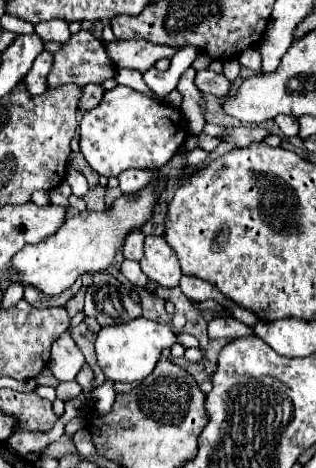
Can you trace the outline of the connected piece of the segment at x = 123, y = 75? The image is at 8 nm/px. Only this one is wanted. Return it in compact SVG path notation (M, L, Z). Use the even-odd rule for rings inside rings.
M125 68L118 69L116 74L114 75L114 79L120 85L131 87L156 100L157 102L163 103L163 101L158 96L156 96L156 94L153 93L144 83L142 74L139 71Z

